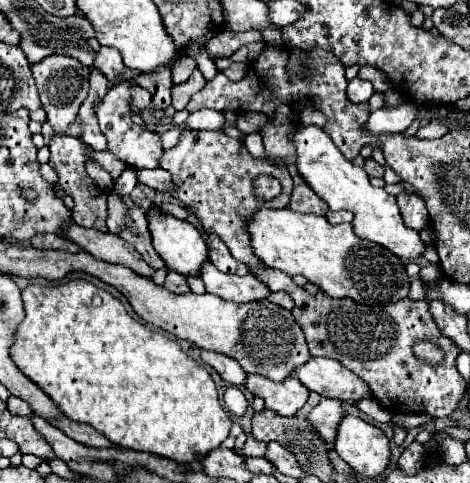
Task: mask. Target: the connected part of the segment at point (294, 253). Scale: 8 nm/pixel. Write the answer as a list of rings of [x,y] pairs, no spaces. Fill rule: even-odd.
[[[263,207],[247,219],[245,229],[251,235],[253,253],[267,267],[291,277],[303,275],[331,297],[351,297],[357,303],[387,305],[405,299],[409,293],[405,263],[381,245],[357,237],[351,223],[331,225],[321,215],[295,213],[289,207]]]

